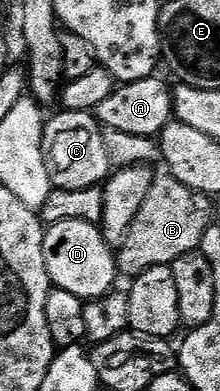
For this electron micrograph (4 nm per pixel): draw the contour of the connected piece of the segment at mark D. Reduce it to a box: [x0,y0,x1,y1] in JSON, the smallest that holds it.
[44,222,119,302]

